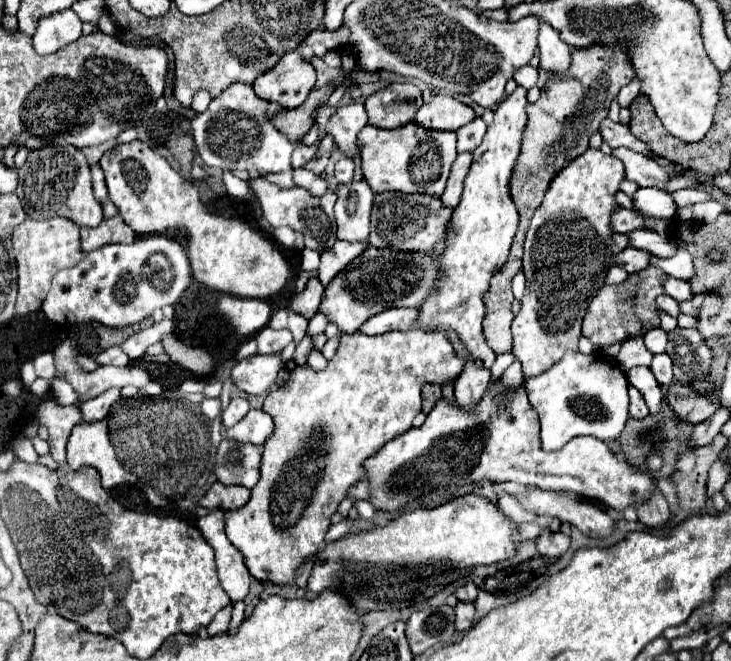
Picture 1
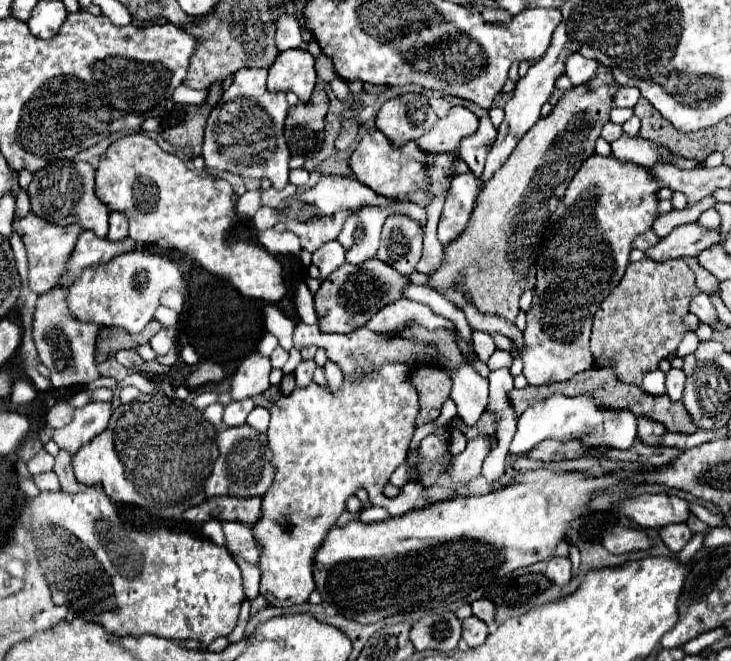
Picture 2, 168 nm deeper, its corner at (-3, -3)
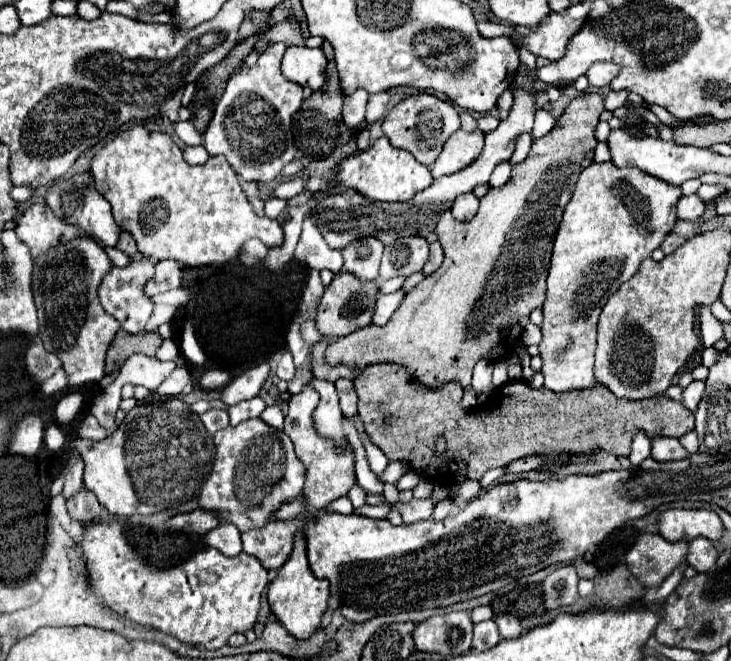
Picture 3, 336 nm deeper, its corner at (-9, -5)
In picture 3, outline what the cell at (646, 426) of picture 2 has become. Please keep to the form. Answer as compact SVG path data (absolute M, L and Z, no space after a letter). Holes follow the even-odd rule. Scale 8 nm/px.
M652 439L652 459L666 463L666 461L678 461L678 459L686 459L690 457L690 453L680 445L678 439Z

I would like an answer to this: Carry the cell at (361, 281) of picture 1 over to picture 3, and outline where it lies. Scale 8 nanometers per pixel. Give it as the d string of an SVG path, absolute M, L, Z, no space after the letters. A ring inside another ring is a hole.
M342 271L334 275L332 283L326 287L322 303L318 307L316 315L316 329L324 337L344 337L360 327L366 327L372 323L372 313L374 313L374 303L378 297L378 285L374 281L362 283L360 279L354 279L354 275Z

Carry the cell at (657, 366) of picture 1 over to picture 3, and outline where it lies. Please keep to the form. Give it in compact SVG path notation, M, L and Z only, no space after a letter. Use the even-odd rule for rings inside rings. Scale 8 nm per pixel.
M692 381L686 389L684 389L684 407L690 409L690 411L696 411L700 399L702 399L702 393L704 393L704 381Z

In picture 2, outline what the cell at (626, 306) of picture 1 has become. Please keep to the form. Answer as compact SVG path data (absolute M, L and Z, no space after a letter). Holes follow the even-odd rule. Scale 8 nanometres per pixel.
M642 259L630 263L622 281L602 301L598 313L594 315L590 337L594 359L610 359L622 381L640 385L646 371L658 369L658 361L676 351L682 333L686 331L682 315L688 313L688 301L696 293L700 291L694 283L694 273L682 259L664 263ZM638 293L644 293L644 299Z

